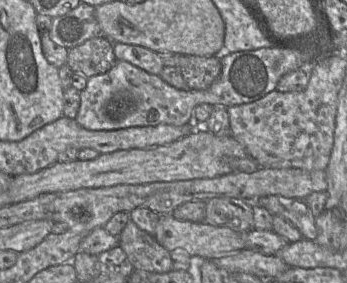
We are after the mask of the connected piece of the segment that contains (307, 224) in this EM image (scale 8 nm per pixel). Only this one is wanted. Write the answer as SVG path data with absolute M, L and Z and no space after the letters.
M281 195L261 196L254 200L271 212L289 219L301 232L303 238L315 240L317 237L316 218L305 198L288 198Z

